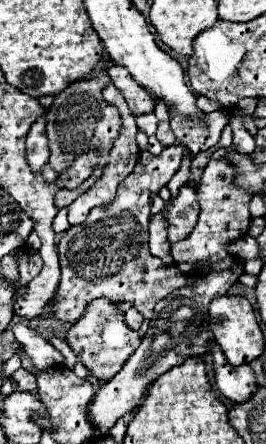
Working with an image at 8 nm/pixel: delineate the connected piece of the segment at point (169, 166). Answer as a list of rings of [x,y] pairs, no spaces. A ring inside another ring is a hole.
[[[182,144],[166,146],[158,156],[142,152],[134,172],[120,182],[116,198],[102,208],[90,210],[82,224],[70,226],[62,234],[58,242],[62,278],[50,302],[50,310],[56,320],[74,324],[78,318],[82,318],[86,306],[96,298],[130,302],[132,308],[150,320],[154,304],[186,284],[186,274],[182,274],[176,266],[164,266],[162,260],[152,256],[148,250],[152,198],[162,186],[168,184],[186,154],[190,152]]]

